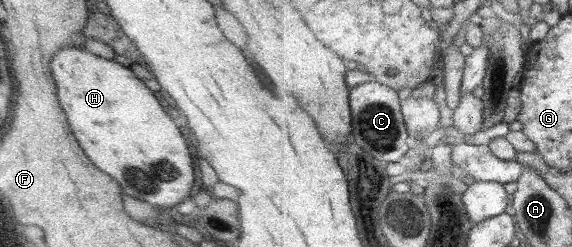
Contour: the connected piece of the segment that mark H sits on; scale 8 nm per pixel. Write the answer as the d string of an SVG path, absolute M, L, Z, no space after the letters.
M61 47L53 55L49 66L57 88L59 104L85 156L95 164L95 168L109 174L122 188L122 192L137 200L165 208L189 199L195 180L189 150L191 145L187 145L177 122L173 122L169 114L163 112L151 90L139 78L135 78L129 68L79 48L81 47Z

